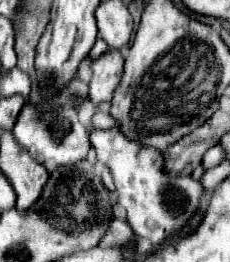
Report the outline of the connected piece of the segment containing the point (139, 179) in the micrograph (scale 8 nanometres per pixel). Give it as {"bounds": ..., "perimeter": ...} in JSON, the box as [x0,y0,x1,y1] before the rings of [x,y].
{"bounds":[90,128,204,246],"perimeter":[[[114,128],[90,130],[90,144],[96,152],[96,160],[110,168],[118,192],[118,204],[126,210],[126,222],[138,238],[148,238],[154,246],[160,246],[166,238],[180,232],[196,214],[198,200],[204,194],[202,184],[190,176],[168,176],[158,150],[134,144]]]}

